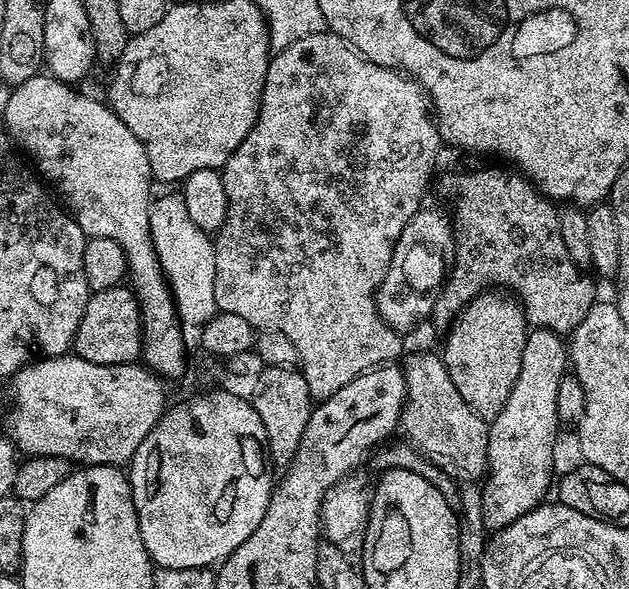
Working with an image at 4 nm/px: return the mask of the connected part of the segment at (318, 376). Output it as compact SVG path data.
M322 31L297 38L284 49L278 50L267 64L265 87L255 125L221 170L229 207L225 223L213 237L217 267L213 295L217 295L218 312L241 315L241 319L245 319L245 323L249 323L256 331L280 332L293 343L312 398L332 397L341 391L341 387L345 387L345 383L357 379L362 373L394 362L395 356L402 351L403 345L399 342L402 341L401 335L389 327L385 319L381 319L375 306L375 293L385 279L385 271L393 259L401 231L405 231L405 227L424 204L423 192L427 189L427 180L431 177L439 145L439 126L436 118L429 114L429 99L423 86L415 78L397 69L386 69L365 59L348 41L333 32Z

